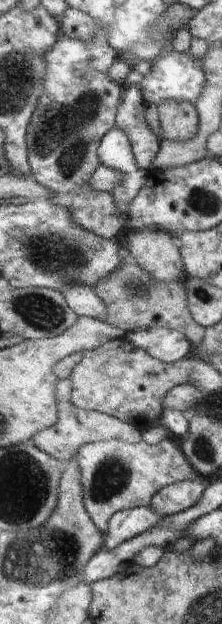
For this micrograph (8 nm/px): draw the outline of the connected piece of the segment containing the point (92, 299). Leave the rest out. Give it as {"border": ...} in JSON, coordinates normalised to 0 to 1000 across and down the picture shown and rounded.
{"border":[[[338,454],[302,460],[275,471],[311,494],[356,508],[410,508],[468,516],[477,505],[473,486],[428,466],[374,454]]]}

